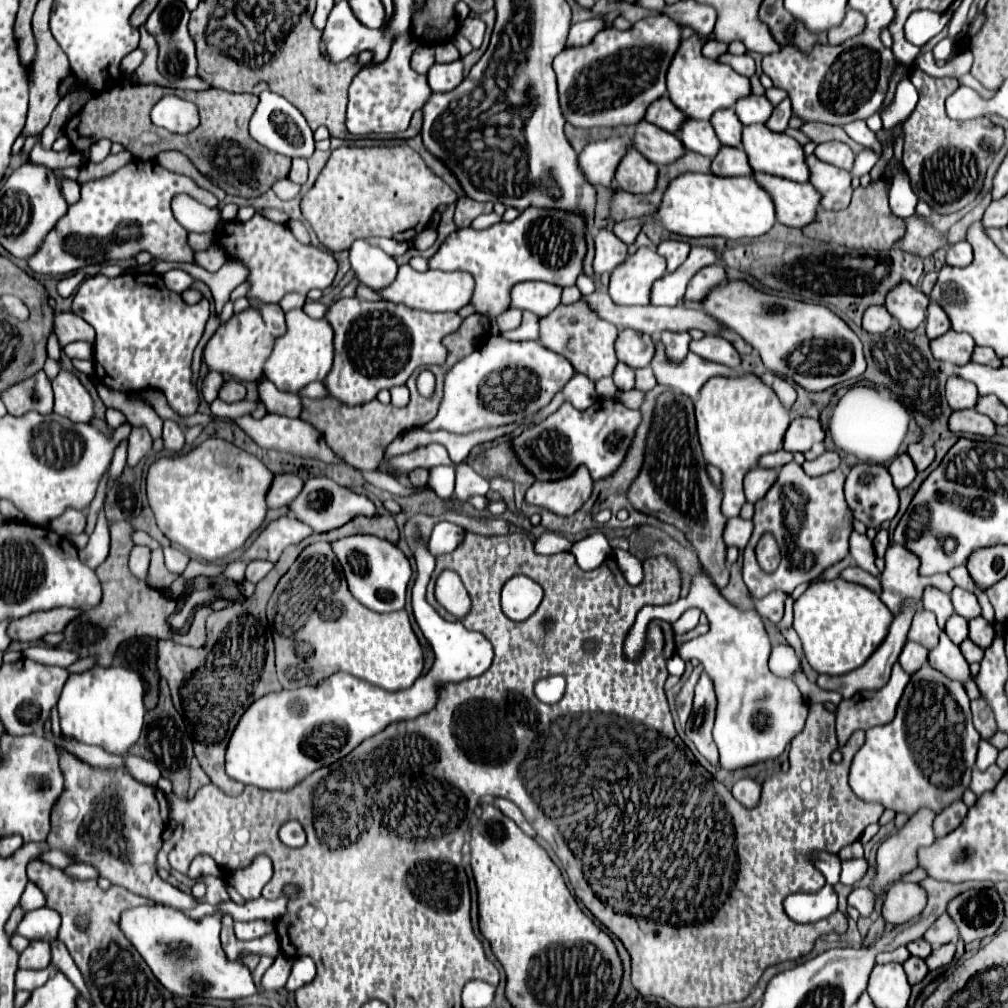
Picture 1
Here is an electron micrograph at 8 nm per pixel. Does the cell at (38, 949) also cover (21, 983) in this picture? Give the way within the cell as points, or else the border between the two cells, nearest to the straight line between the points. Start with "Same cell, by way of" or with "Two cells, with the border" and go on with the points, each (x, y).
Two cells, with the border (18, 968), (23, 970), (39, 971), (48, 968), (50, 966), (50, 963), (52, 963)

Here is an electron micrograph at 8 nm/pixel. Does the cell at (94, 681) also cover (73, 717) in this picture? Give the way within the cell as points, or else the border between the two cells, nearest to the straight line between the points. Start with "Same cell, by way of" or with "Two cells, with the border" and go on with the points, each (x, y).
Same cell, by way of (93, 697)

